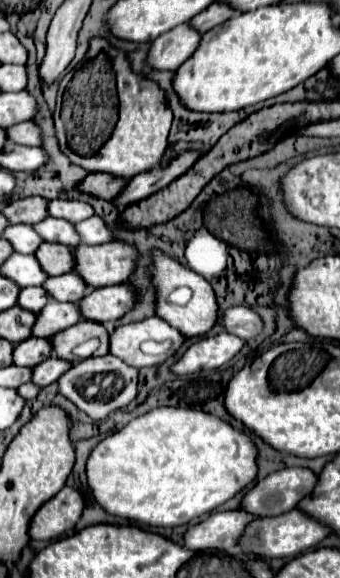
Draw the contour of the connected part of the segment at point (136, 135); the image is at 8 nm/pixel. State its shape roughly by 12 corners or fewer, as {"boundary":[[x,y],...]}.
{"boundary":[[109,53],[117,73],[119,121],[93,157],[67,145],[75,165],[131,179],[159,165],[171,109],[155,81]]}

